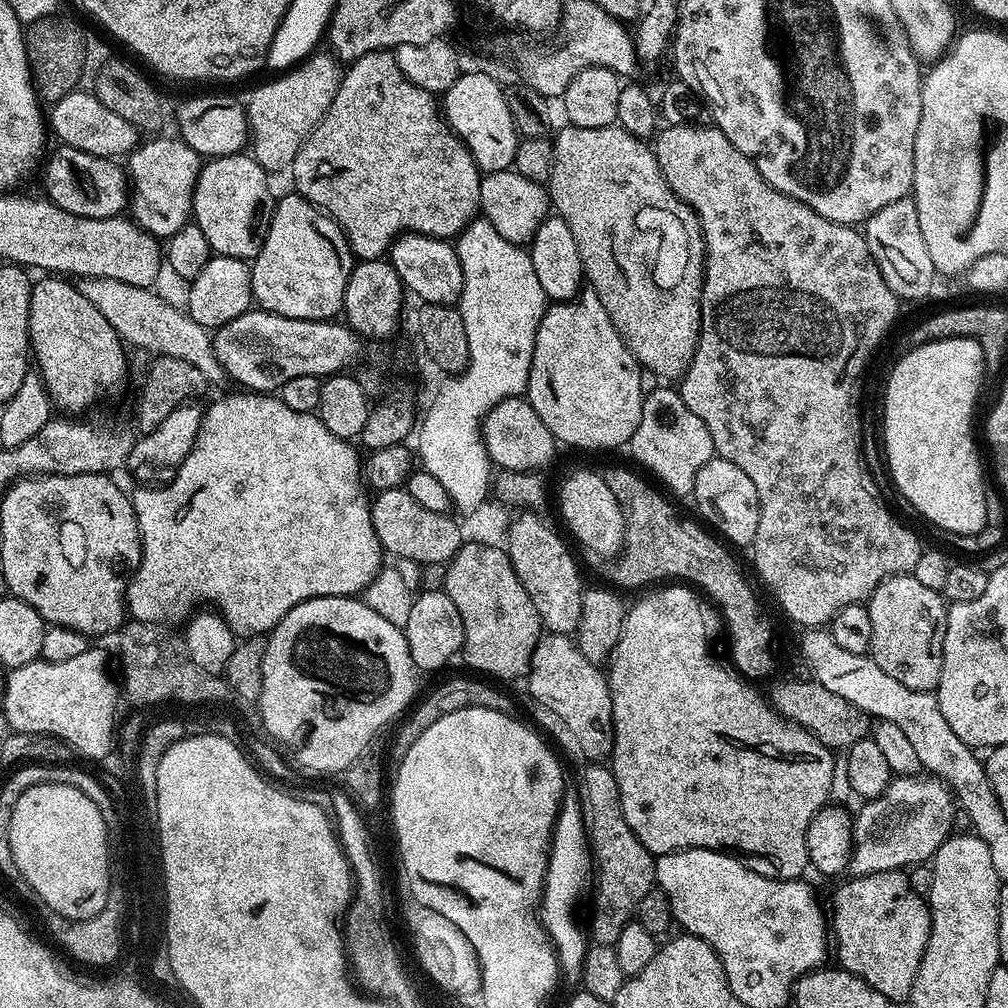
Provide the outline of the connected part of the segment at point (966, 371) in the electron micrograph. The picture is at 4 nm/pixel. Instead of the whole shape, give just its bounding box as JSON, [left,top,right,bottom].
[884,336,988,535]

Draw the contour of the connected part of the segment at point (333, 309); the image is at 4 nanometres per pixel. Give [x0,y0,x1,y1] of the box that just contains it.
[250,194,354,320]

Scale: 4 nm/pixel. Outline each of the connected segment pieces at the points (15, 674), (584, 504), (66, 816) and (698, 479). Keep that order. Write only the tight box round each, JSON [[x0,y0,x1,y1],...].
[[4,646,117,756],[560,468,624,557],[8,784,109,916],[691,458,758,545]]

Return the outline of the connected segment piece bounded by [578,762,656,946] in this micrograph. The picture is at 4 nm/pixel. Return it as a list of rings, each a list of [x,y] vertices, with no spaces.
[[[588,762],[585,765],[585,768],[580,772],[578,803],[580,805],[580,812],[584,815],[584,830],[588,833],[588,847],[591,855],[594,857],[594,888],[596,884],[596,893],[592,896],[592,932],[590,928],[590,936],[597,945],[614,946],[618,942],[618,934],[622,934],[622,930],[626,930],[626,926],[633,923],[638,902],[642,902],[642,898],[646,898],[646,894],[656,884],[656,862],[652,853],[646,850],[646,846],[642,846],[642,842],[638,842],[634,830],[630,830],[630,825],[626,823],[626,814],[622,814],[622,798],[618,794],[618,782],[614,778],[611,767],[604,762]]]

